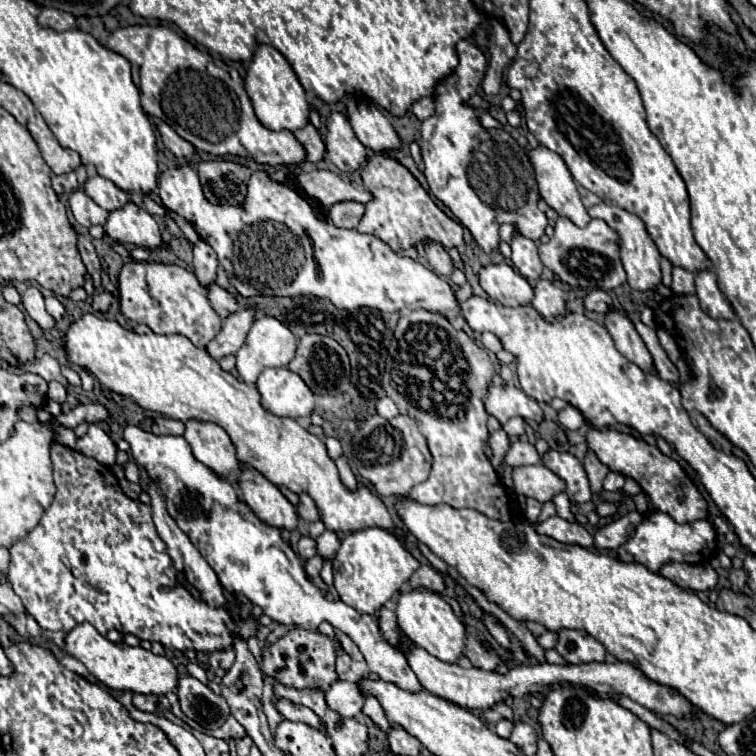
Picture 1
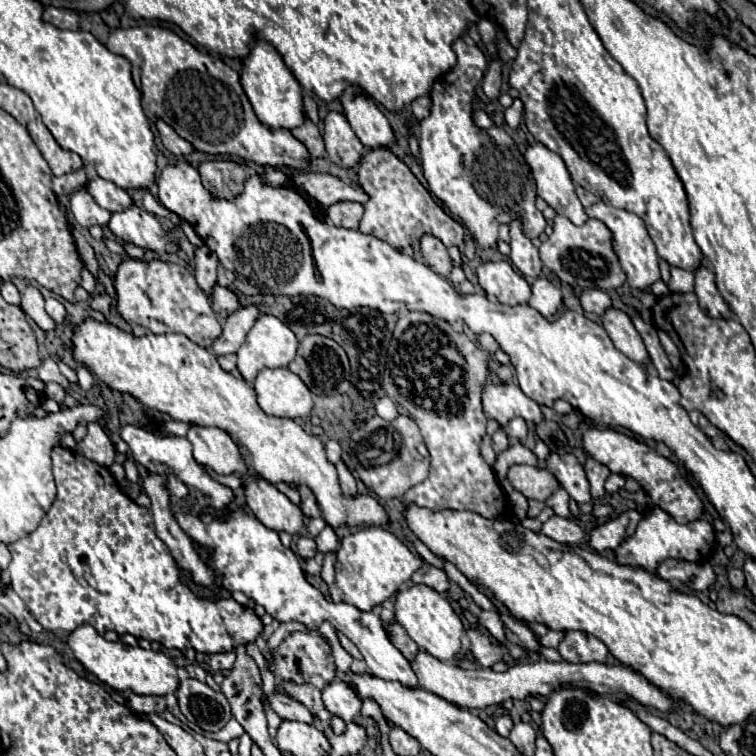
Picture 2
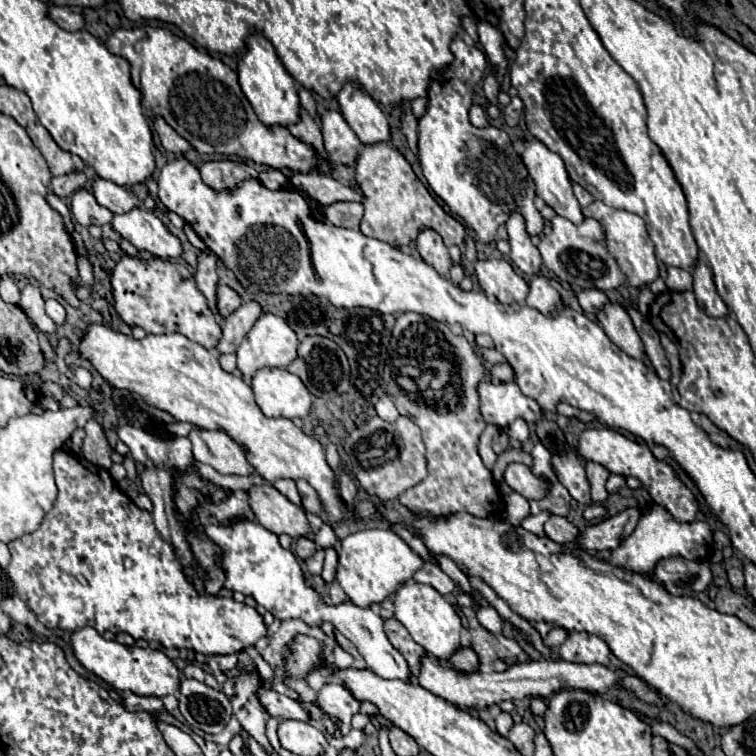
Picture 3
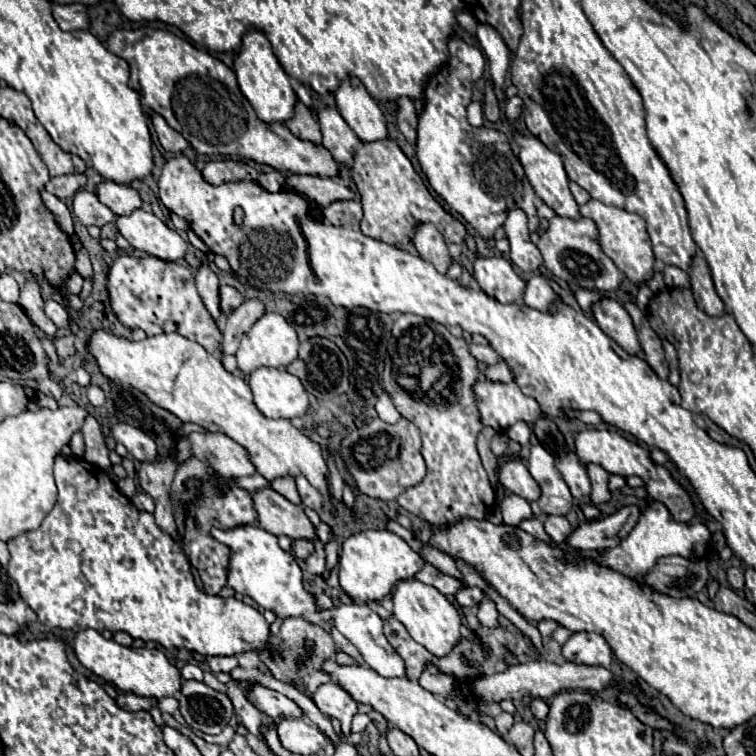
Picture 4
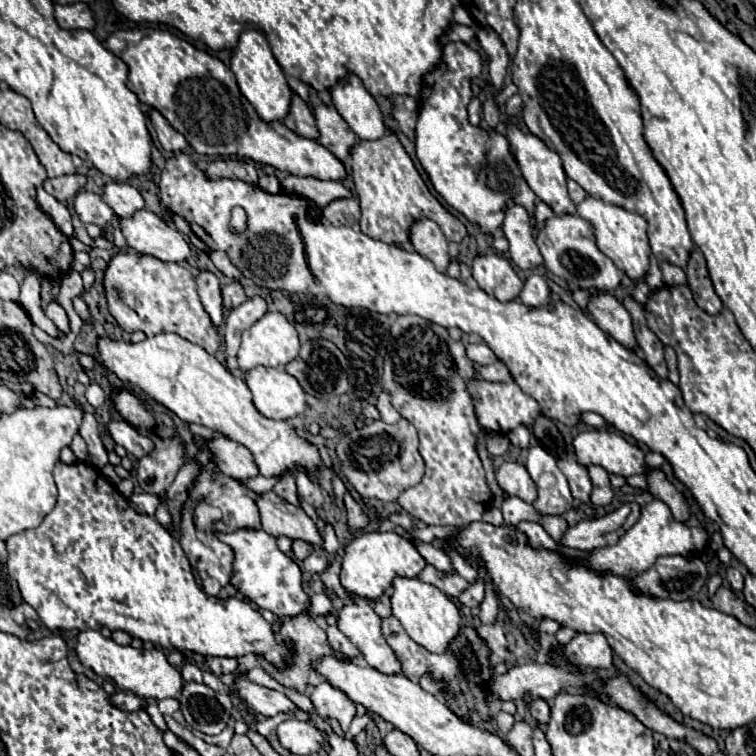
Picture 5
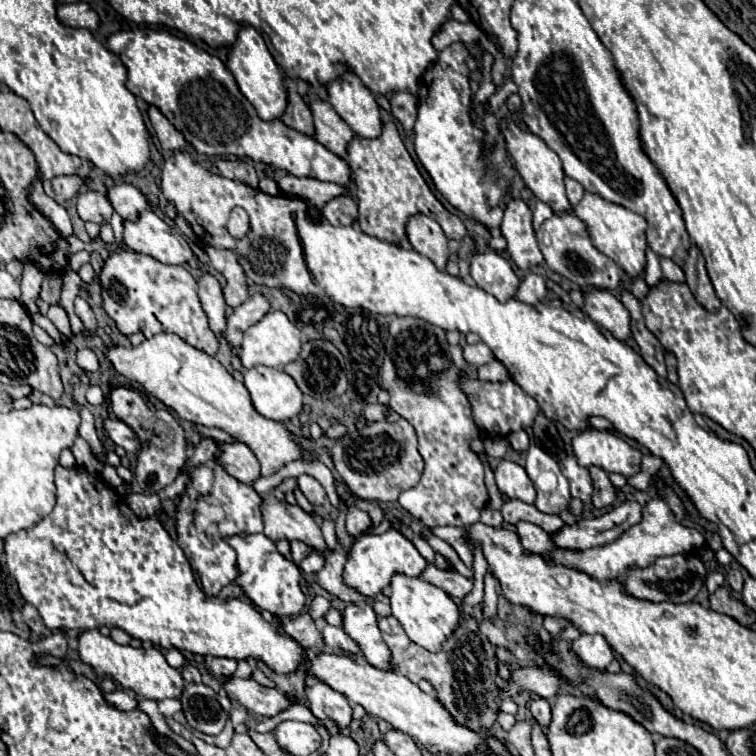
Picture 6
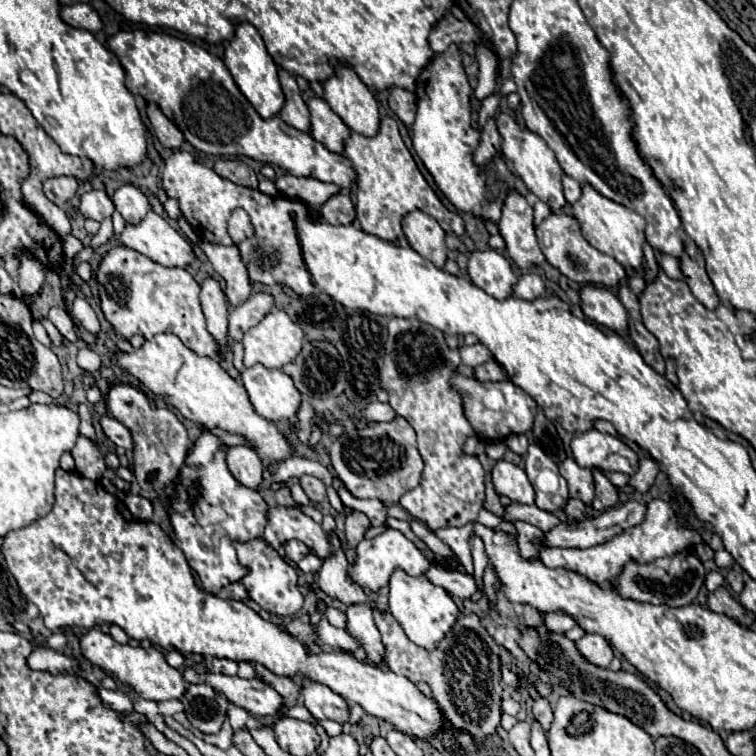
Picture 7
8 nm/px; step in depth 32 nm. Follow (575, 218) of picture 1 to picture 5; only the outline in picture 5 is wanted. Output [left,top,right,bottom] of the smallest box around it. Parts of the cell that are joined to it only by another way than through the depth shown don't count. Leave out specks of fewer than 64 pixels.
[506,126,576,214]

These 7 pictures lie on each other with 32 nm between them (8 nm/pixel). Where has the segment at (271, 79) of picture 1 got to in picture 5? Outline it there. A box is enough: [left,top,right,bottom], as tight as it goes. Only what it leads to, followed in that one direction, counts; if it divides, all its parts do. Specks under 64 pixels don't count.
[230,30,292,122]

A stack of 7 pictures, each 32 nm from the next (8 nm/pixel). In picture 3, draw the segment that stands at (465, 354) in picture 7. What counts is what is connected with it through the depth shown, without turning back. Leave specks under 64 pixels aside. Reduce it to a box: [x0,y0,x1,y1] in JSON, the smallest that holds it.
[475,345,507,364]

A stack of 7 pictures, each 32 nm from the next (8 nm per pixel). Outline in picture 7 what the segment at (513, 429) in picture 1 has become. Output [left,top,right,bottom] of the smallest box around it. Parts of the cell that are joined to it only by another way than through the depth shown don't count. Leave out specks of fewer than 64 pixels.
[504,434,528,456]

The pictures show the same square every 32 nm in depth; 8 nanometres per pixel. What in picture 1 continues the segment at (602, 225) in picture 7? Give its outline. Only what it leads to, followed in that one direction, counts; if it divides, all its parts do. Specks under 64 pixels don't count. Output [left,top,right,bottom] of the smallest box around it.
[588,204,662,290]

